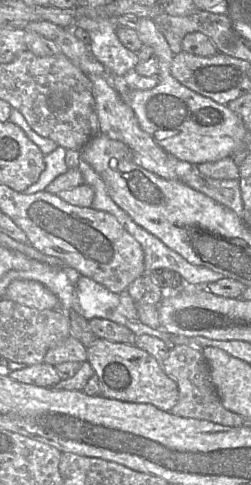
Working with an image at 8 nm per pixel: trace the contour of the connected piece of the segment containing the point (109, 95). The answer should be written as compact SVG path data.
M89 74L87 76L93 85L99 120L99 132L107 135L111 139L126 144L133 153L134 162L144 169L167 180L178 180L174 163L172 163L173 156L163 150L154 139L140 127L132 108L125 103L116 90L113 89L102 76L95 74Z

